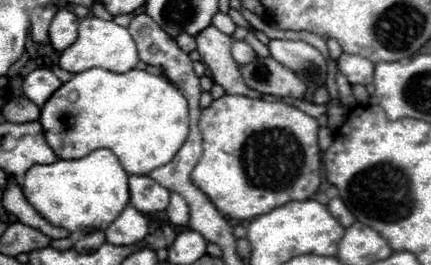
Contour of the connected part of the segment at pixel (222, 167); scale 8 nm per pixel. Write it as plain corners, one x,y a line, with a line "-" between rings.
222,95
220,99
212,101
210,107
202,109
202,117
200,117
200,137
204,139
204,153
198,161
198,165
192,171
192,181
194,185
204,191
210,201
216,205
216,209
230,217
230,219
238,219
238,221
248,221
254,219
258,215
270,213
272,209
286,205
288,201
304,201
310,199
320,186
320,147
318,147
318,121
306,113
302,113
296,107
286,105
284,101
264,101
264,99
250,99
250,97
242,97
242,95

